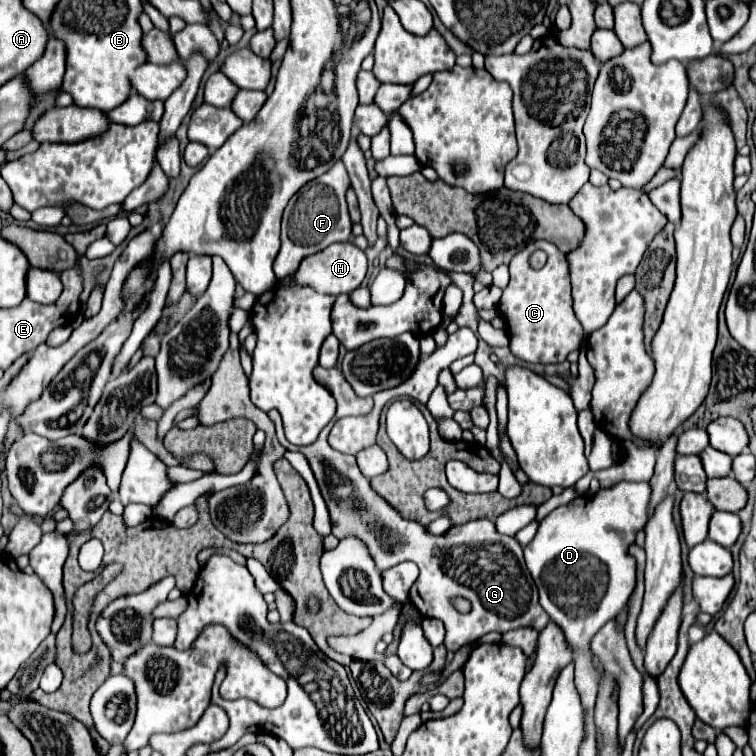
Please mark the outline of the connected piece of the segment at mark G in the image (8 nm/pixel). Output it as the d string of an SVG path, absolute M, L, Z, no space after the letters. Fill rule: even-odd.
M273 409L269 411L269 418L275 422L279 442L287 450L299 450L309 458L309 464L317 476L319 488L331 512L333 534L337 538L345 538L347 534L361 538L367 544L379 570L387 570L403 560L411 560L419 566L419 578L413 584L411 602L421 612L421 616L439 618L445 624L447 650L457 652L461 646L473 644L489 632L503 634L523 626L535 630L547 626L549 616L539 604L537 586L525 566L521 544L513 536L497 532L493 520L477 518L463 526L451 526L441 536L431 536L427 534L425 526L403 520L395 508L391 508L377 492L373 492L369 480L359 472L357 460L353 456L335 456L335 450L327 444L331 428L325 428L319 434L319 440L309 446L293 446L283 434L280 413ZM339 484L351 484L349 498L337 498ZM457 596L471 602L471 612L463 614L453 606L451 600Z

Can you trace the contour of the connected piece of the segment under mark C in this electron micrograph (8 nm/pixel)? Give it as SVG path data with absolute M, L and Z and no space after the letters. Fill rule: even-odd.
M537 240L531 242L517 256L513 256L509 264L509 272L511 272L511 280L499 300L499 314L507 320L511 352L529 364L565 362L569 352L581 348L585 336L583 326L575 318L571 308L571 280L569 280L567 254L563 254L551 242ZM535 250L547 252L547 264L541 270L535 270L529 264L529 256Z

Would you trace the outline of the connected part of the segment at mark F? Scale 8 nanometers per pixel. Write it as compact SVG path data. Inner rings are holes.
M337 162L329 172L319 176L319 180L311 180L289 200L281 224L281 250L273 264L273 272L277 280L283 280L285 276L293 274L301 258L311 256L335 242L347 242L351 238L351 220L345 200L349 188L351 188L349 174L345 166Z

